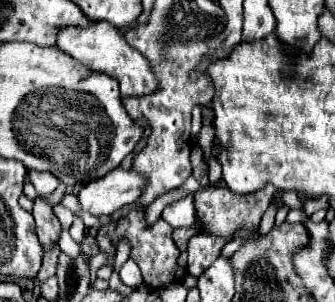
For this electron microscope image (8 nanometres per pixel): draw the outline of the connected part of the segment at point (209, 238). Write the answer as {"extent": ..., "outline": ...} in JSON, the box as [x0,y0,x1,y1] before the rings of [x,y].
{"extent":[188,234,226,277],"outline":[[[196,234],[188,241],[188,273],[200,277],[220,255],[226,239],[213,234]]]}

